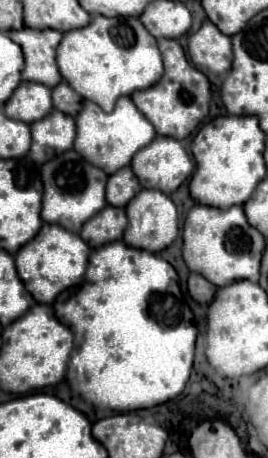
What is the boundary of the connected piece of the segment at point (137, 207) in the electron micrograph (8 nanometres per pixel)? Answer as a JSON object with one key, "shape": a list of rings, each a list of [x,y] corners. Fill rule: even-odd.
{"shape":[[[141,189],[131,201],[127,209],[127,219],[129,225],[125,229],[123,241],[129,247],[137,247],[137,249],[145,249],[151,253],[159,253],[163,249],[167,249],[173,239],[179,233],[179,217],[177,217],[177,209],[173,205],[173,201],[169,199],[169,195],[165,195],[163,191],[153,191],[153,189]]]}

